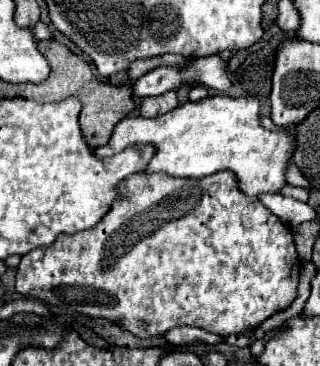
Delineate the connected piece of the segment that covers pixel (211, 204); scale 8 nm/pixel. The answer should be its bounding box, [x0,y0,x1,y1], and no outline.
[16,171,300,337]

